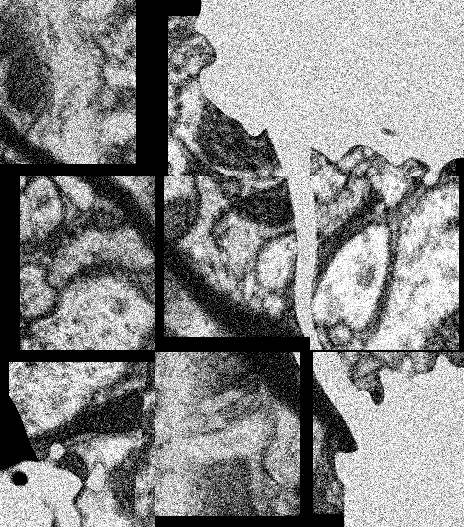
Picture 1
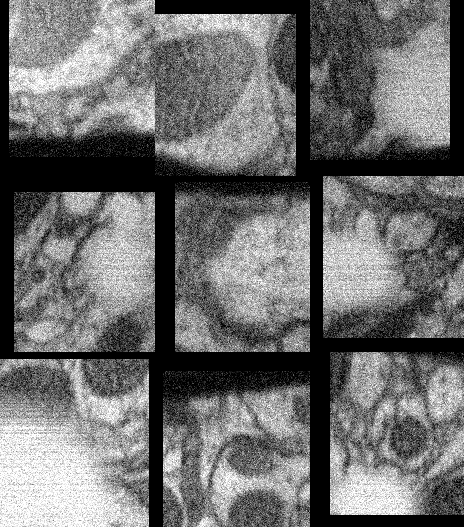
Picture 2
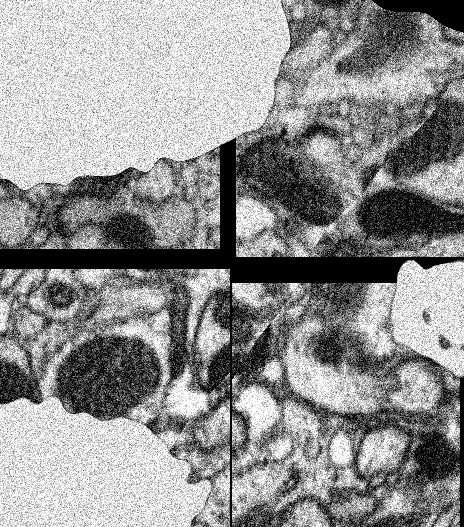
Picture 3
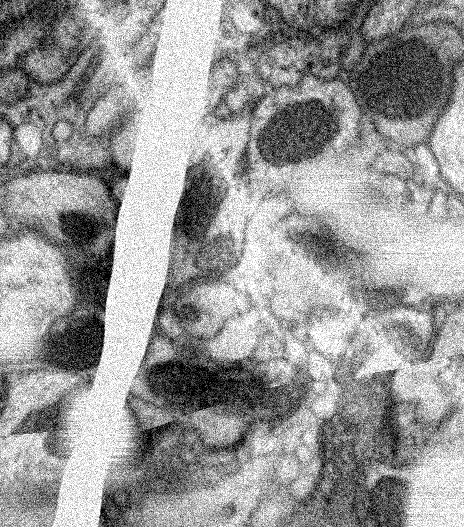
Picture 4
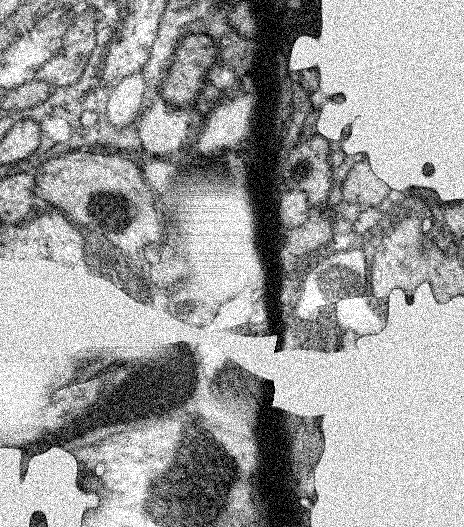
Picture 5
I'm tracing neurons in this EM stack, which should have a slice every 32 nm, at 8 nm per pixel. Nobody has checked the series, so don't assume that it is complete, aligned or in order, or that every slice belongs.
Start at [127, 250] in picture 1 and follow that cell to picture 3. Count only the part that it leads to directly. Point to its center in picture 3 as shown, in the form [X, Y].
[320, 368]

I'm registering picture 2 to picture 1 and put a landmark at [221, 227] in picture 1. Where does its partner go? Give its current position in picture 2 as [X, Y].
[216, 416]

